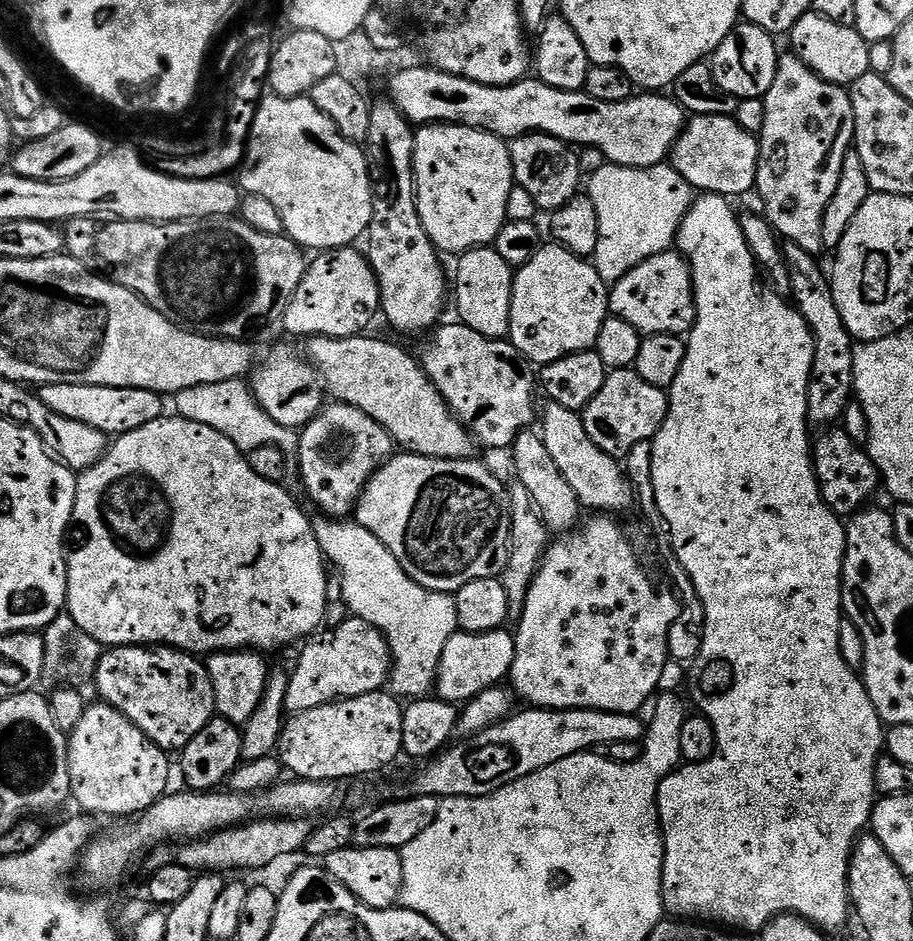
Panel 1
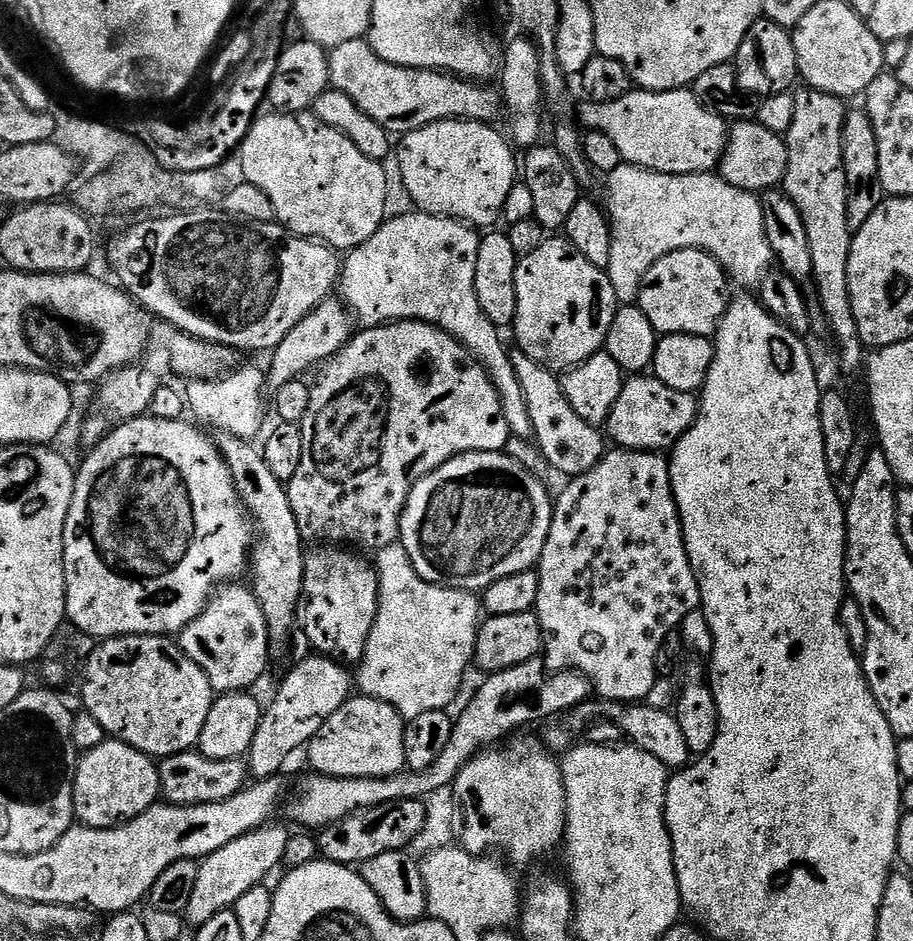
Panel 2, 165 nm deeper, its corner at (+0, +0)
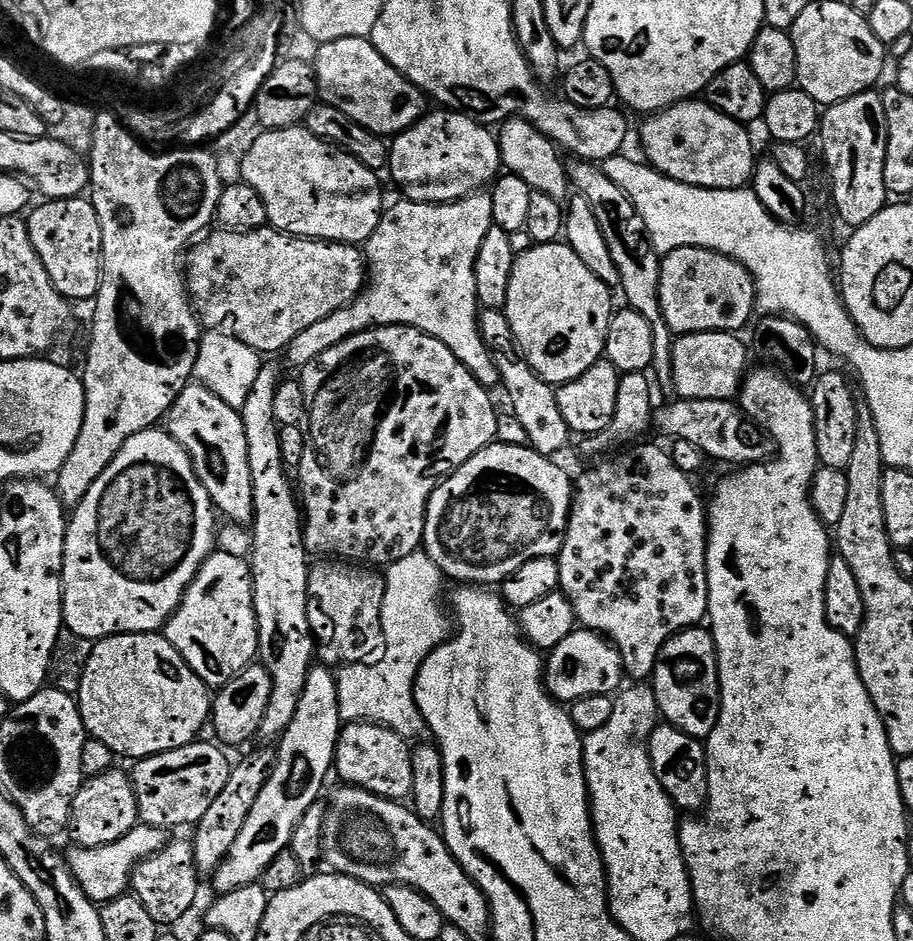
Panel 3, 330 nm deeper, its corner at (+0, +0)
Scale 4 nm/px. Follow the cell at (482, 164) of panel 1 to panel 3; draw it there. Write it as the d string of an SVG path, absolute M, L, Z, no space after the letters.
M451 110L429 111L391 141L387 171L407 199L450 204L487 189L501 175L500 141L479 120Z

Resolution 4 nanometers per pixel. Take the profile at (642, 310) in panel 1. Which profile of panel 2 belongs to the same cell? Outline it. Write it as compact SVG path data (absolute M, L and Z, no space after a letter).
M683 248L666 254L650 266L638 285L638 306L658 334L715 337L730 303L729 277L707 252Z

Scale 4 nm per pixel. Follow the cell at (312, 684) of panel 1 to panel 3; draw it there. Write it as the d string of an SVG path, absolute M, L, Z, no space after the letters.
M269 751L256 752L253 756L246 757L241 764L236 762L231 765L231 772L226 786L222 789L222 794L215 798L214 804L194 825L196 836L191 837L191 842L196 870L201 877L211 877L226 858L226 854L230 854L230 846L234 846L234 841L238 838L238 833L242 831L242 825L246 822L246 817L250 815L250 809L254 806L254 801L258 799L258 794L262 794L262 786L266 786L268 776L272 773L273 763L274 756Z

